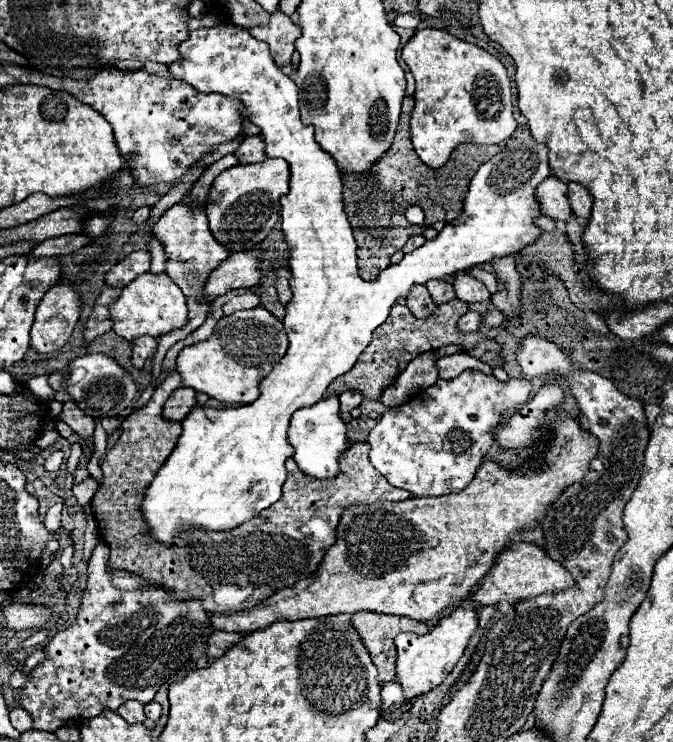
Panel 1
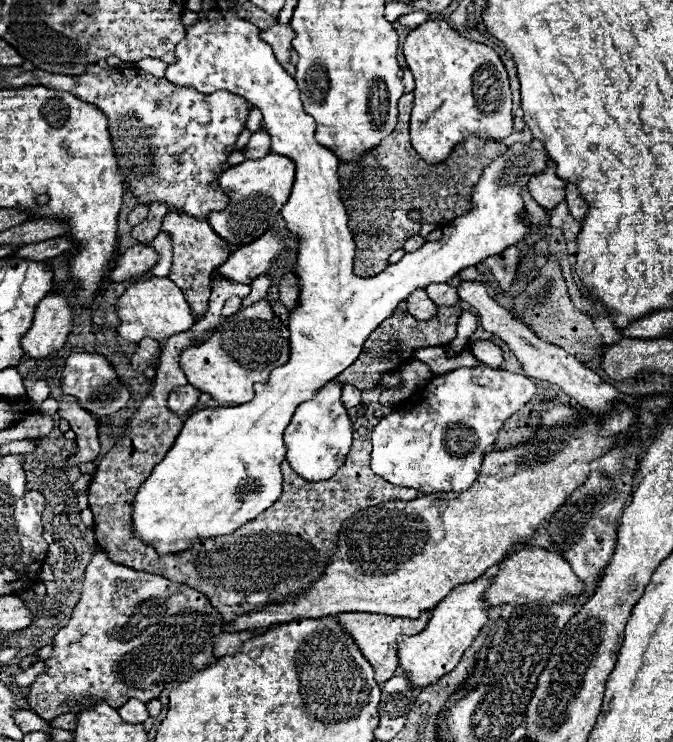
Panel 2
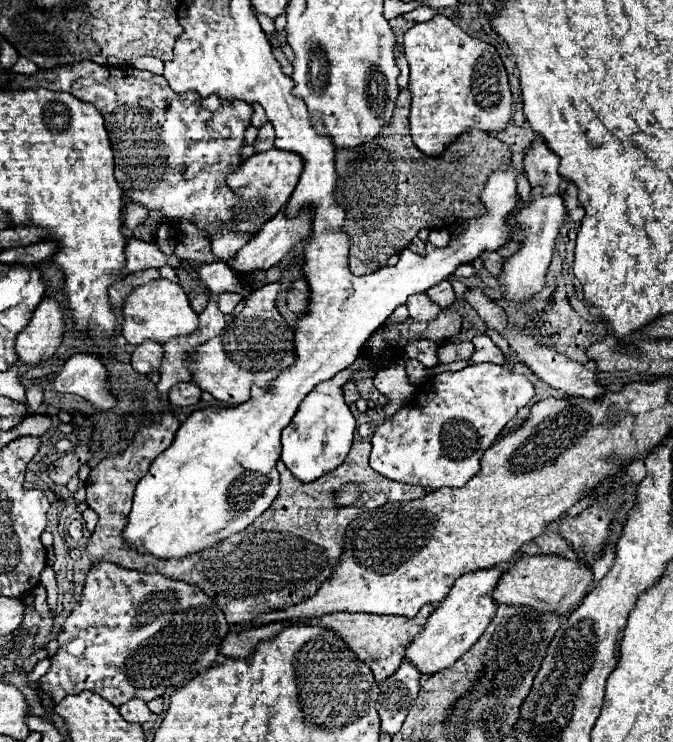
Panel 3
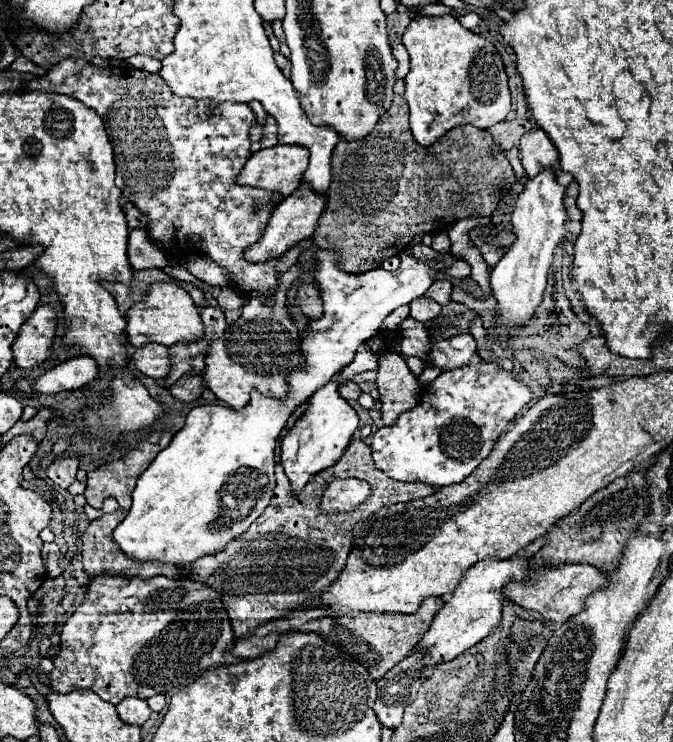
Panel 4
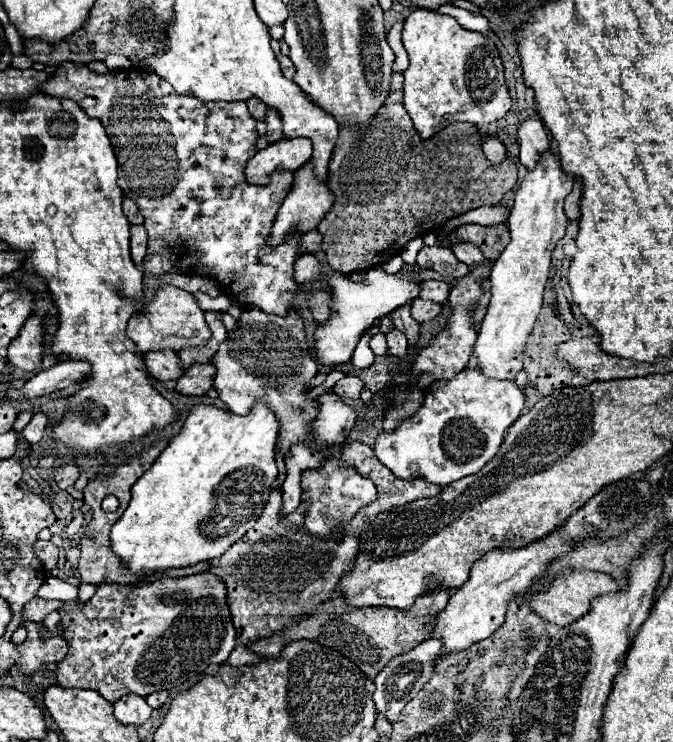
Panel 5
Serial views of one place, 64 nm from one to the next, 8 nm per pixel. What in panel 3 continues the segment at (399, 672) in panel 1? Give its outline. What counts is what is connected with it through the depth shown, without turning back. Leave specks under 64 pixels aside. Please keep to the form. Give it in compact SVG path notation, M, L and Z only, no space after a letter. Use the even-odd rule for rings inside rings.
M492 566L460 576L454 582L450 594L432 612L424 630L408 644L406 660L410 664L416 664L416 668L420 668L422 674L436 674L452 666L454 660L458 660L464 652L468 652L468 648L472 648L472 644L480 640L480 636L486 632L486 628L496 616L498 604L496 600L492 600L492 592L498 580L504 576L504 572L506 568Z

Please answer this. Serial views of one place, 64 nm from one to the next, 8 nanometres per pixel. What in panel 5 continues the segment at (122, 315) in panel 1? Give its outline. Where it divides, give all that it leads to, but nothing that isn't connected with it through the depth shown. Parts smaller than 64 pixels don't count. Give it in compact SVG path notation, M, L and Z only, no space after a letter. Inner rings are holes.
M162 286L156 296L148 302L148 308L144 314L134 316L128 322L128 338L134 340L134 344L142 352L152 352L152 350L182 350L188 346L202 346L212 338L212 332L206 324L204 310L196 304L194 296L186 290L180 290L176 286Z

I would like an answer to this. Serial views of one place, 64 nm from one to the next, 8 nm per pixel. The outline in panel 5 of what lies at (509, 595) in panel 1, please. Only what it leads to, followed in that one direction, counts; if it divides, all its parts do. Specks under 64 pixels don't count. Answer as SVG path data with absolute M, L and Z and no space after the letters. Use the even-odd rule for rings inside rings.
M564 572L562 576L558 576L552 584L552 588L548 588L548 592L540 592L540 596L536 596L536 600L532 600L530 608L534 608L536 614L540 614L544 620L556 624L556 626L566 626L572 624L576 620L580 620L586 612L590 612L590 602L592 598L604 596L604 594L614 594L620 590L620 584L610 578L608 574L600 574L600 572Z

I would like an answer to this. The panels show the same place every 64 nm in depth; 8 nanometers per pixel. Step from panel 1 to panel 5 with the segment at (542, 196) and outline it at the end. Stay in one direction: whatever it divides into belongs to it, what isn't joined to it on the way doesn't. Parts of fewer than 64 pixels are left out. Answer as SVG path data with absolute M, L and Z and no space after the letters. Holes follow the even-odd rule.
M526 118L520 122L518 128L518 138L520 138L520 162L526 168L534 168L536 158L540 158L540 152L546 152L550 148L550 138L546 128L542 126L540 120L536 118Z

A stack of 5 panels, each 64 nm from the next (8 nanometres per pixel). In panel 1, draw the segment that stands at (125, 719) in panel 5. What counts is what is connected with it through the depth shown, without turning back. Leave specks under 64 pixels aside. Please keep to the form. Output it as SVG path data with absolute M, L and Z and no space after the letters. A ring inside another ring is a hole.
M128 700L124 702L118 710L116 710L126 722L144 722L146 714L144 714L144 704L138 700Z

